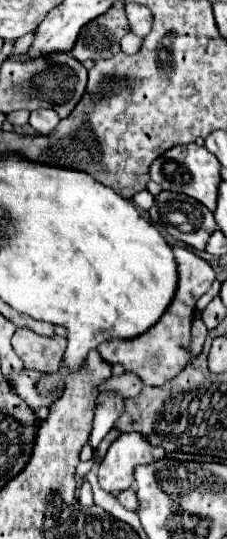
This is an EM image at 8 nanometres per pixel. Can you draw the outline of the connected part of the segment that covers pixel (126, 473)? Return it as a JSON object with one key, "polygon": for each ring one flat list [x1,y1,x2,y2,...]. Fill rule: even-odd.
{"polygon":[[122,433,104,455,98,467,100,487,108,493,120,493,134,483,134,469,164,459,164,449,152,447,140,433]]}

